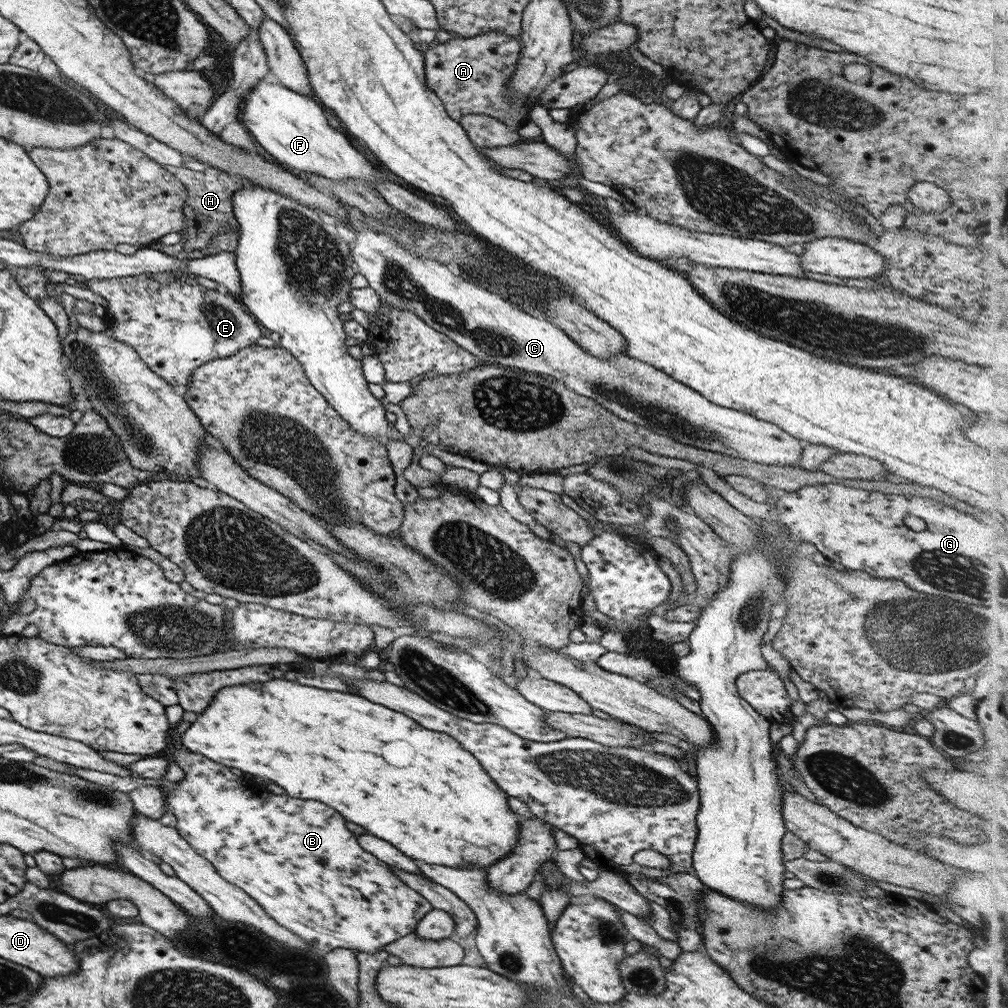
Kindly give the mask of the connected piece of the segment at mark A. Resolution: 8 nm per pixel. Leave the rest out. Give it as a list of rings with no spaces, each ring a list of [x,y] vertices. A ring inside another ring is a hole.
[[[489,31],[469,38],[452,38],[446,42],[431,44],[424,47],[424,77],[426,85],[440,98],[449,118],[460,122],[460,118],[466,114],[482,114],[507,125],[510,128],[517,128],[524,121],[528,120],[527,112],[531,106],[521,106],[521,102],[508,98],[508,82],[514,73],[514,68],[519,58],[520,43],[517,38],[507,36],[499,31]]]

